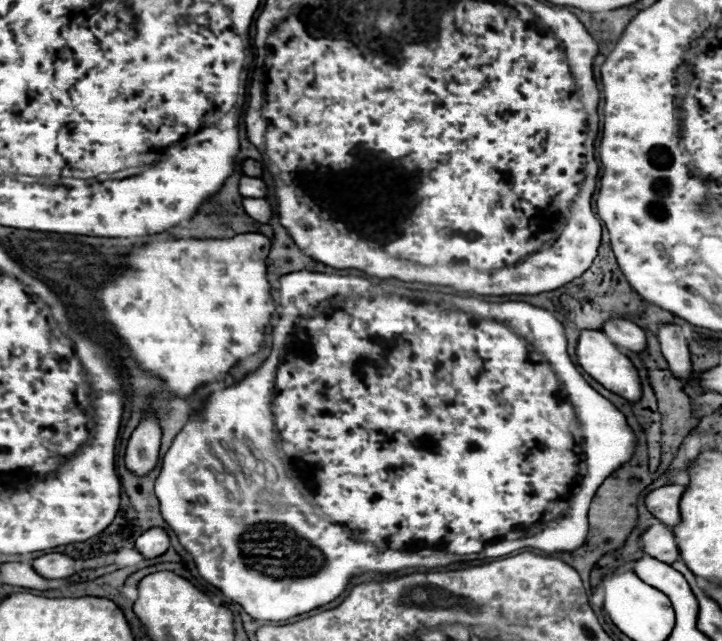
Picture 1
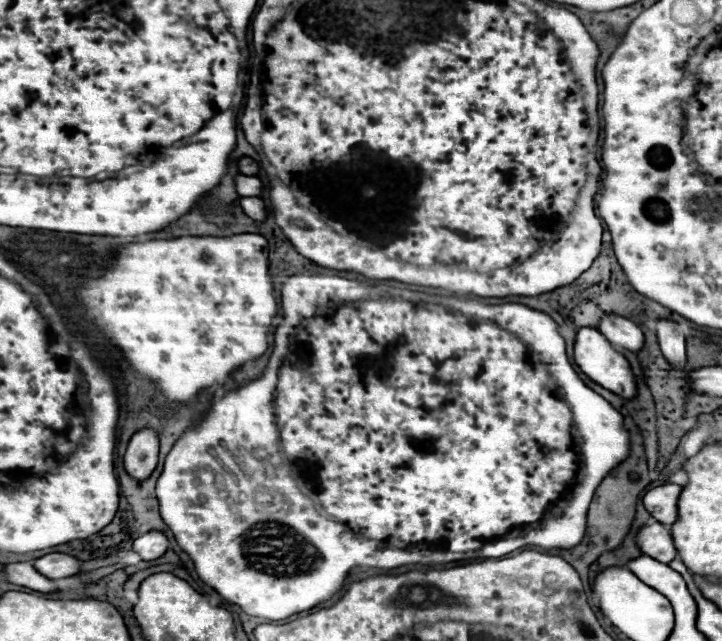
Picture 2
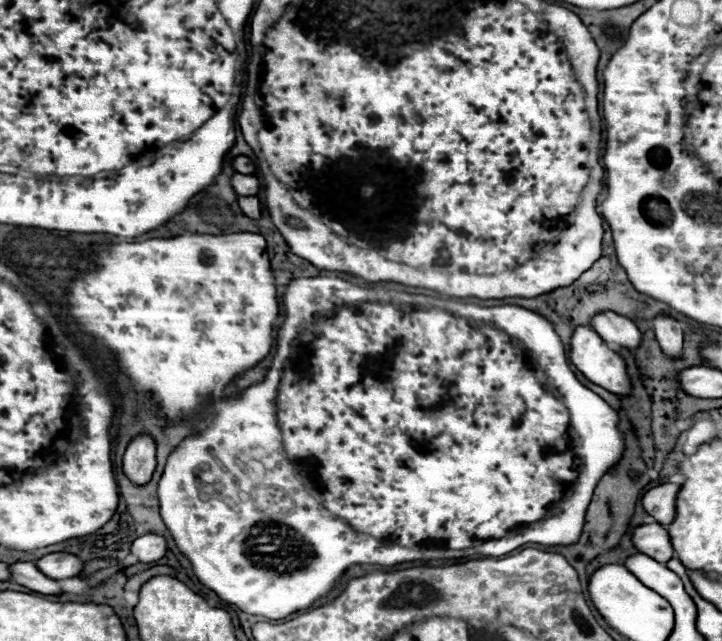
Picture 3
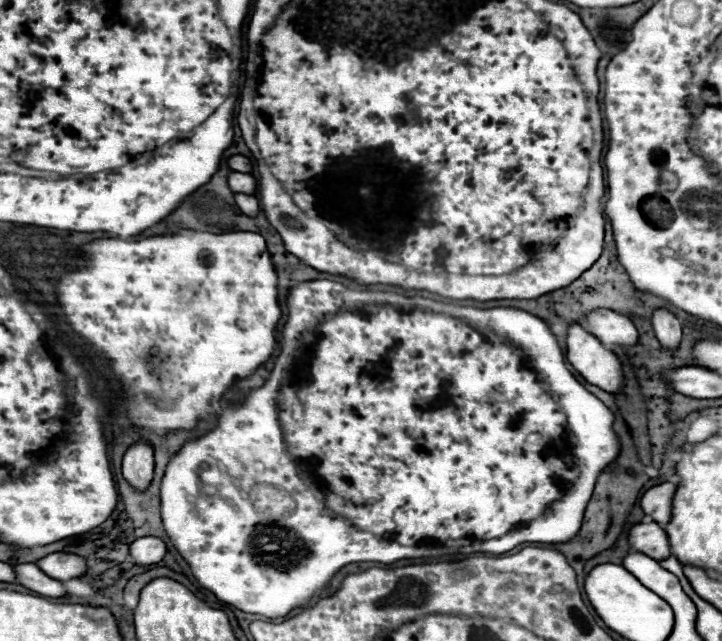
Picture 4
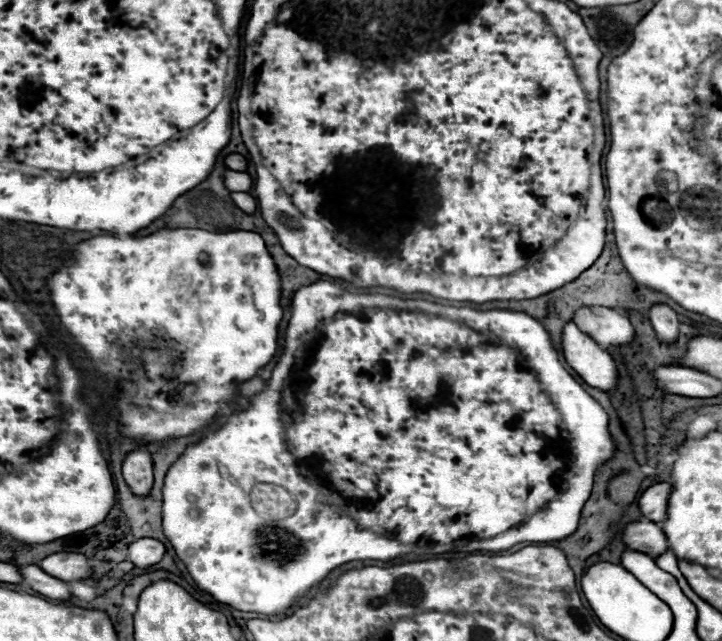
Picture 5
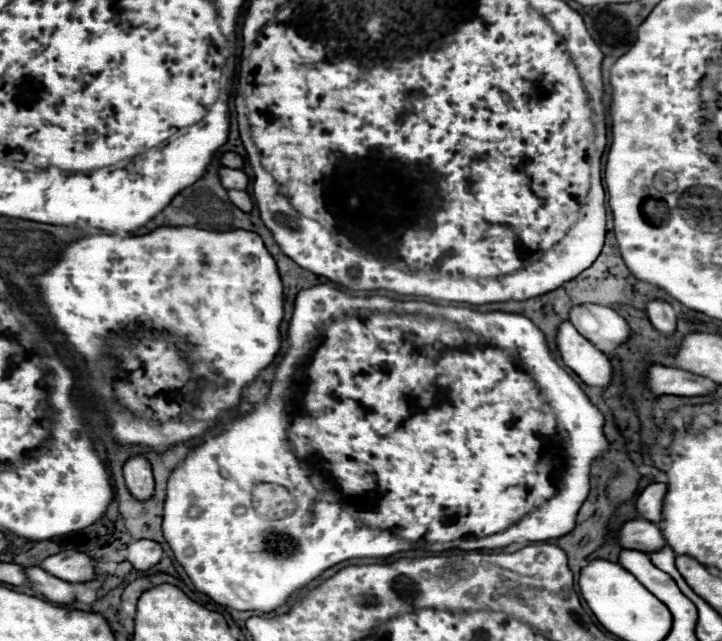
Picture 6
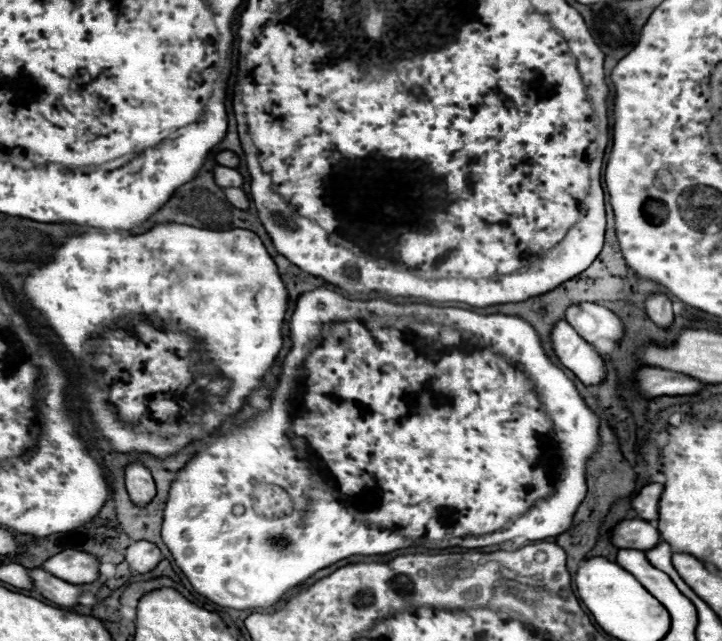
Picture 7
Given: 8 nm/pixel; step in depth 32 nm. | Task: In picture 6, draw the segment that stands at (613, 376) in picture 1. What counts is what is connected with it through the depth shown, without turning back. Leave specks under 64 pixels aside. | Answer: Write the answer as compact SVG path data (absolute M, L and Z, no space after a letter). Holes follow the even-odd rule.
M570 322L560 326L556 346L564 364L572 368L584 384L600 388L610 386L612 382L610 358L604 352L600 352L590 340L586 340Z

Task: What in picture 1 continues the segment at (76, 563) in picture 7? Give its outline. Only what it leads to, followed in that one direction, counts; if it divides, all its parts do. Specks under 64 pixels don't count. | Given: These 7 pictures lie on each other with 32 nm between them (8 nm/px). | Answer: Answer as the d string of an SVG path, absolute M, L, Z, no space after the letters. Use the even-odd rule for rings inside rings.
M46 554L46 556L40 556L40 558L32 560L34 570L42 578L52 578L52 580L72 576L76 572L74 564L76 562L70 556L66 556L66 554Z

